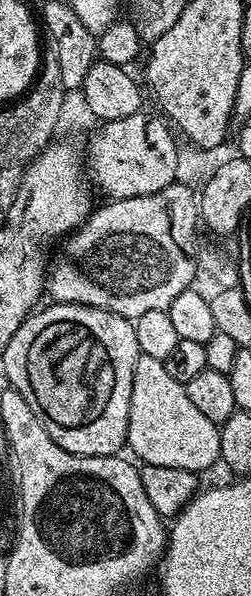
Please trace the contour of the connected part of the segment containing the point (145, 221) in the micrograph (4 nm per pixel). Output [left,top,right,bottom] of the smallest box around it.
[46,183,198,319]

